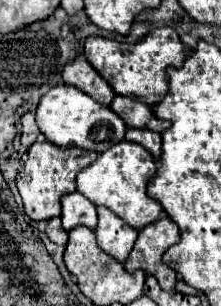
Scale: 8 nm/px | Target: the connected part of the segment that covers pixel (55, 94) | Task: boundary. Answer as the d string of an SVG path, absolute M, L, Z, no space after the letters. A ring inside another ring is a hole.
M67 84L55 86L41 98L37 106L37 126L45 134L45 138L57 146L63 146L63 148L77 146L77 148L87 148L95 152L105 152L117 142L121 142L127 130L125 122L109 106L99 104L85 92Z

